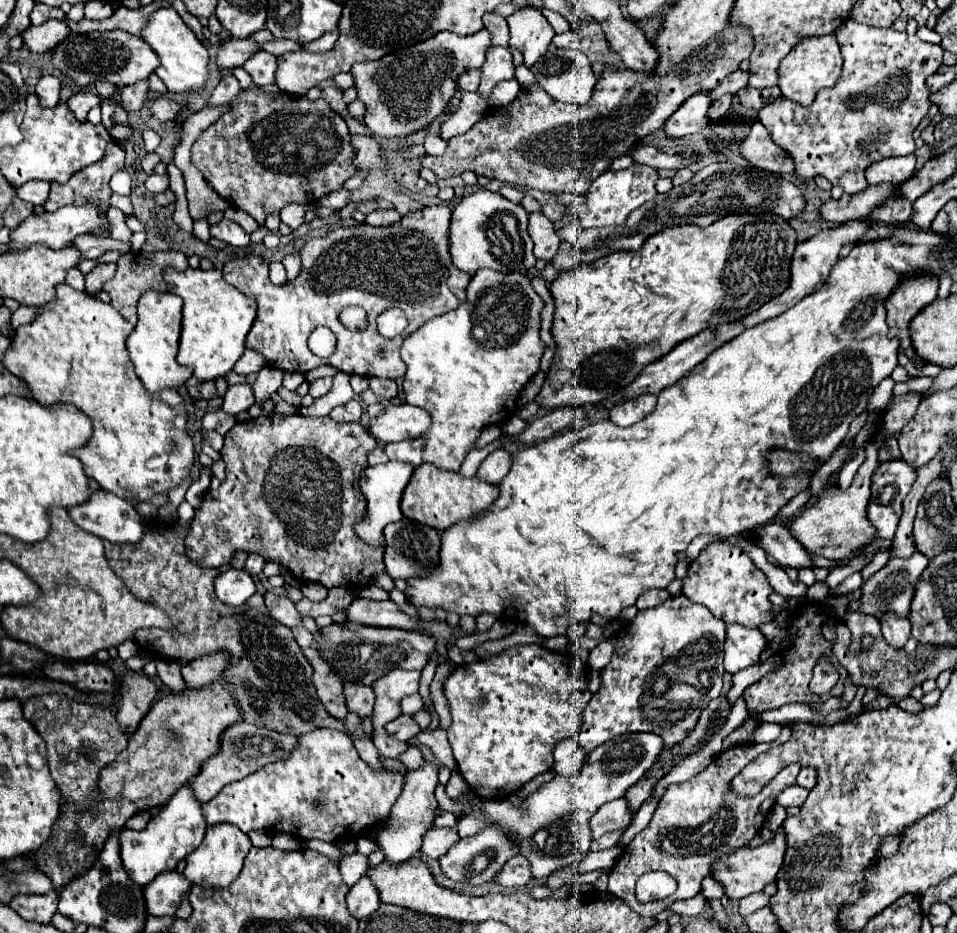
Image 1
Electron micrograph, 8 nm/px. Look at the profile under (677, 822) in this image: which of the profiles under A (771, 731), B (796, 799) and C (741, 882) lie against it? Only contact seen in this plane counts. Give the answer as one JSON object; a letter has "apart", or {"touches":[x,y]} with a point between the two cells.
{"A":{"touches":[771,741]},"B":{"touches":[784,789]},"C":{"touches":[724,856]}}

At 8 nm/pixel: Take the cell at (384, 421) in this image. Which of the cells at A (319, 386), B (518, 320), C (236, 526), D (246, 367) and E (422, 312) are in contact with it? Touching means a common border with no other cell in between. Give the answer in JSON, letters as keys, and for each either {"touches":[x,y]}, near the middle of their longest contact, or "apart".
{"A":"apart","B":{"touches":[424,432]},"C":{"touches":[370,433]},"D":"apart","E":"apart"}

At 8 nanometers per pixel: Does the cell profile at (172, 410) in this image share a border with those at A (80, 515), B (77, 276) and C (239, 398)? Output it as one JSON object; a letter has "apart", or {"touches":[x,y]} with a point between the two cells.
{"A":{"touches":[113,493]},"B":{"touches":[74,288]},"C":"apart"}

